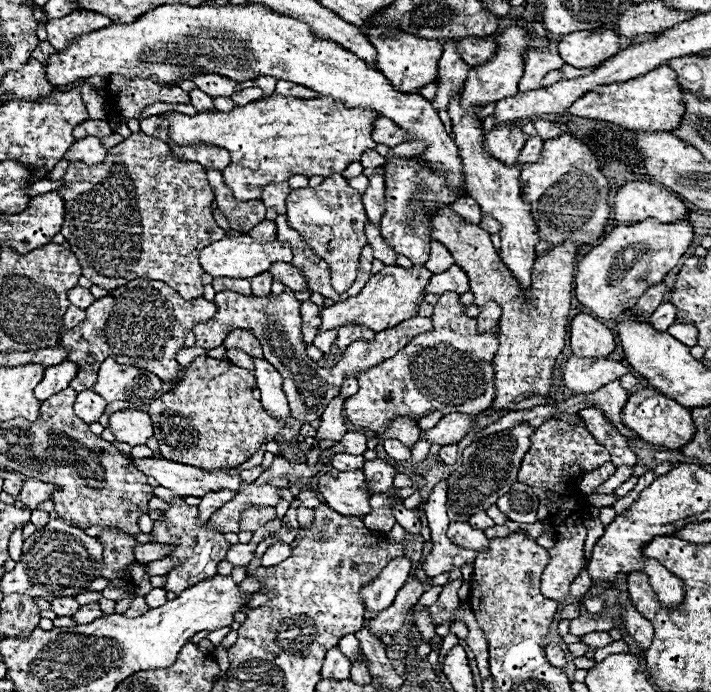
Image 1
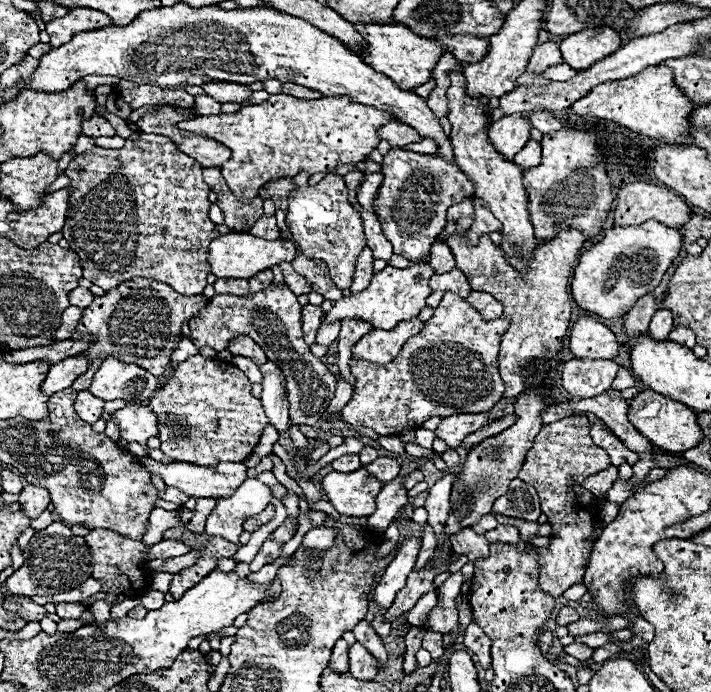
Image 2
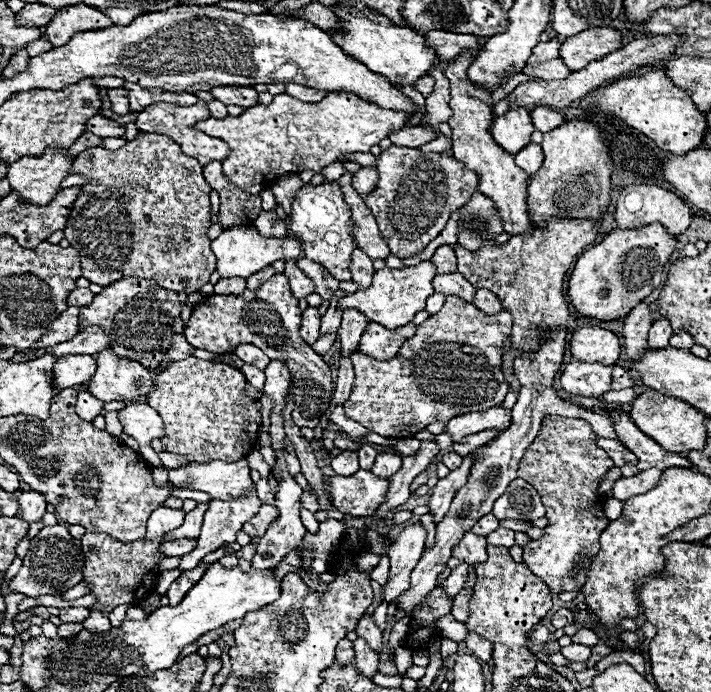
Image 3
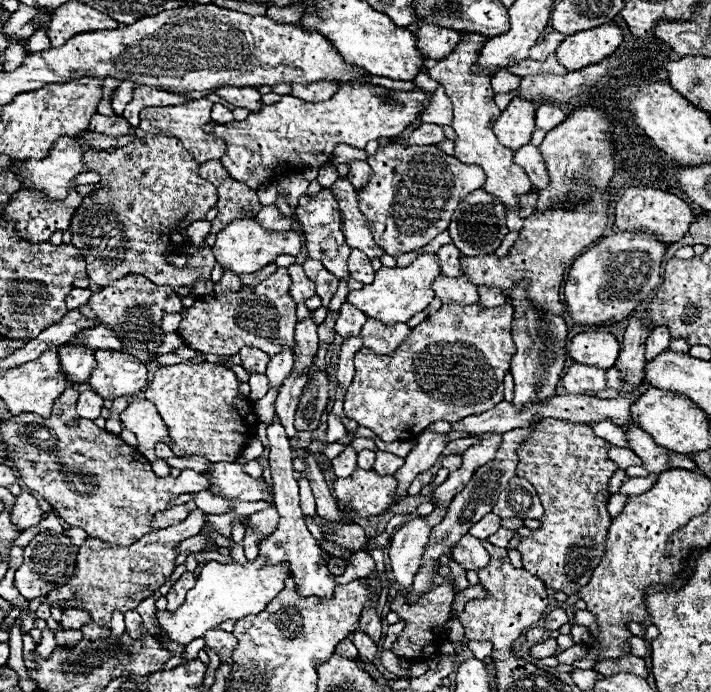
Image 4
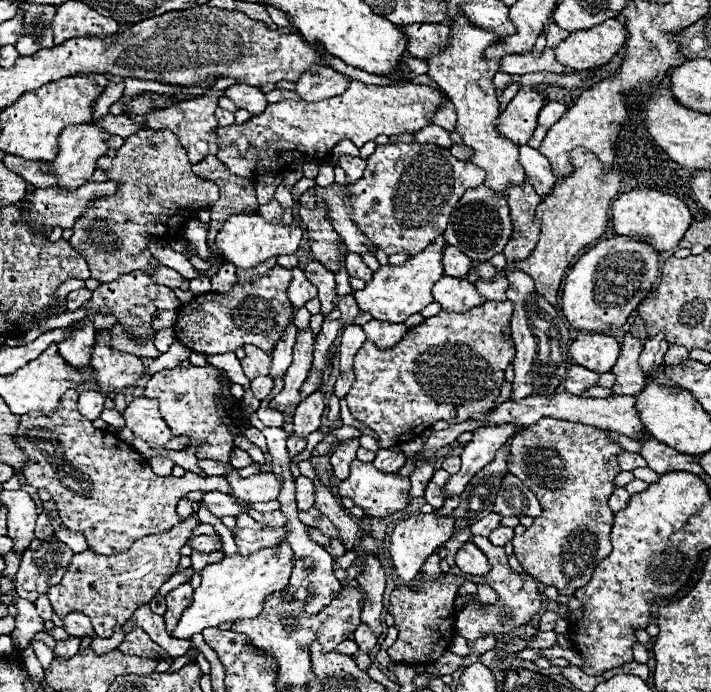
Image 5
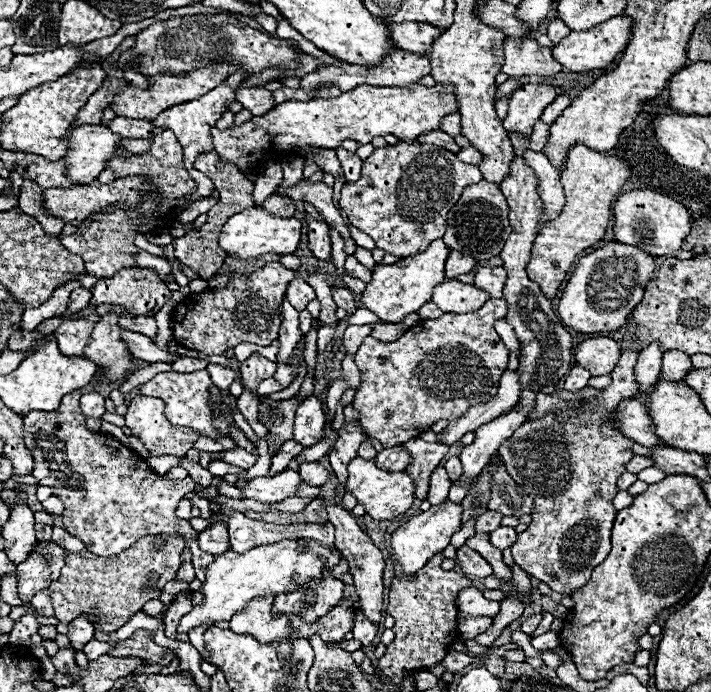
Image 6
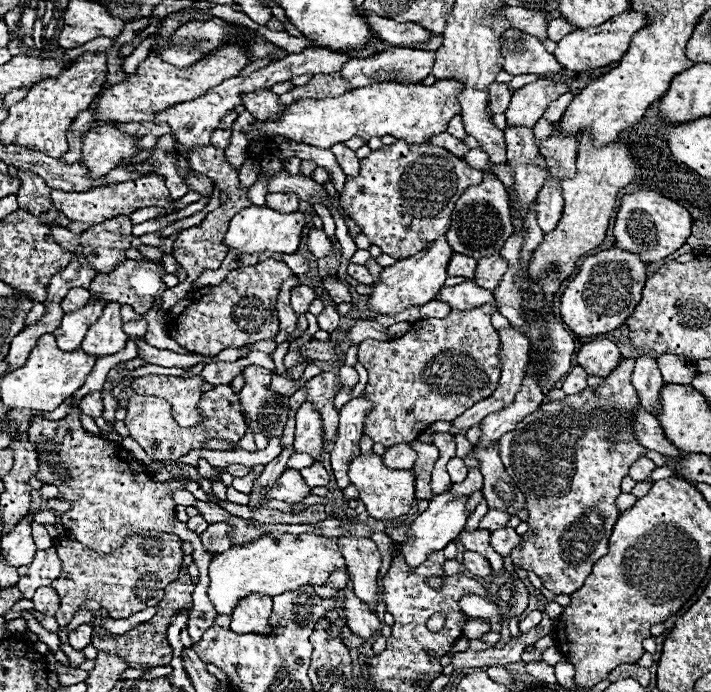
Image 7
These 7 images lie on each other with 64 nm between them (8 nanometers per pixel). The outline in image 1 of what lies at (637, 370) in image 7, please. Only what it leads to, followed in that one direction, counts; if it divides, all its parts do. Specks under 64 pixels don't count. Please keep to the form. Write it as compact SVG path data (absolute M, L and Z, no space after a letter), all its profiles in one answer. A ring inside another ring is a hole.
M662 302L660 308L656 308L656 312L650 316L650 324L654 328L660 328L660 332L666 332L668 326L676 320L676 312L678 308L672 302Z

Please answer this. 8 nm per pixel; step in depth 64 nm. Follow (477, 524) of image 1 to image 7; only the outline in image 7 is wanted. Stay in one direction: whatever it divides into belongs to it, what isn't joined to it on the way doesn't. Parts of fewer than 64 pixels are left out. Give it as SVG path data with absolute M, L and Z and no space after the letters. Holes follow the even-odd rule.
M488 510L482 520L480 520L480 530L496 530L496 528L504 528L506 522L508 522L510 514L508 512L502 512L502 510Z

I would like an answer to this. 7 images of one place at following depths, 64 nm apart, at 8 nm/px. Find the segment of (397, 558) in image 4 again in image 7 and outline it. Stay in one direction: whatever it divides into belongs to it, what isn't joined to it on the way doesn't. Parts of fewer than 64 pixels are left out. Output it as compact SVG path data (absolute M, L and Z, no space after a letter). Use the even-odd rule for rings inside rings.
M444 492L436 498L430 500L430 506L426 512L422 512L410 526L408 526L408 538L410 540L402 540L396 542L396 550L404 556L404 562L408 564L408 568L418 568L420 564L424 564L424 560L428 558L428 554L436 552L436 550L444 550L448 542L452 542L462 530L464 524L468 520L468 512L466 512L466 498L454 498L452 492Z

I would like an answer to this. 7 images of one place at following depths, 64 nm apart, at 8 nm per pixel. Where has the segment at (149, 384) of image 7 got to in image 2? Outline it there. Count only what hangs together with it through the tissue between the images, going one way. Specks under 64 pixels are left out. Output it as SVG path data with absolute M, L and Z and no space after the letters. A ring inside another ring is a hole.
M200 354L178 364L168 374L162 388L150 400L150 410L158 418L158 438L162 452L172 460L216 466L220 462L244 462L256 448L270 420L264 414L262 402L250 394L246 374L220 360Z

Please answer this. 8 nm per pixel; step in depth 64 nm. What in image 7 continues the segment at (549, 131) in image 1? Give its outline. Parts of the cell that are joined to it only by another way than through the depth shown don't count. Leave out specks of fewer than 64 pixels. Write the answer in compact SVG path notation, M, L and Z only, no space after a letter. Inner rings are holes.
M572 92L562 94L558 100L554 100L554 102L546 108L544 118L546 118L548 122L556 122L556 120L560 120L560 116L564 114L564 110L566 110L566 108L568 108L568 104L572 102L572 98L574 98L574 94L572 94Z

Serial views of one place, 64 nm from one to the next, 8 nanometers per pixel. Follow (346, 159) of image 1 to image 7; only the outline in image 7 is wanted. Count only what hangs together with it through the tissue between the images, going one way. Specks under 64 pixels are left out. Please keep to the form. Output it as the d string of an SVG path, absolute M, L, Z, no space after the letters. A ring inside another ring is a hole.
M438 80L432 86L380 82L364 88L354 88L338 98L310 98L288 104L278 120L256 120L246 136L250 144L270 144L274 136L282 136L298 144L310 144L318 148L332 148L334 144L346 142L354 136L360 136L368 142L374 136L386 134L406 140L408 144L420 144L426 142L428 136L444 132L450 118L458 114L458 92L462 92L462 84L456 80ZM214 130L212 132L212 146L218 150L226 150L230 146L232 130Z

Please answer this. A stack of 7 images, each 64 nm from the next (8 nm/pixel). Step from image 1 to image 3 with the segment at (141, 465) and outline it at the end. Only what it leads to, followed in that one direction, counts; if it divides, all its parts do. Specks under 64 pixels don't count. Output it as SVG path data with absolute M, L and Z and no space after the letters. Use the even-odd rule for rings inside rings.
M247 458L238 462L212 460L208 464L186 464L182 468L170 468L168 480L174 486L186 490L206 492L210 498L234 500L246 494L252 486Z

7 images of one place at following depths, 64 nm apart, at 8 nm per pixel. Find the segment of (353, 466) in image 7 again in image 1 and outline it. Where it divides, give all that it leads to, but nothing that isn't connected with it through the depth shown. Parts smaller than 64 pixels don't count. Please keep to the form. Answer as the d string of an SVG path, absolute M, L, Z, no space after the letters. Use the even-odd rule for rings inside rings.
M336 468L328 470L318 480L318 492L324 502L342 516L364 516L370 512L364 474L356 472L338 472Z

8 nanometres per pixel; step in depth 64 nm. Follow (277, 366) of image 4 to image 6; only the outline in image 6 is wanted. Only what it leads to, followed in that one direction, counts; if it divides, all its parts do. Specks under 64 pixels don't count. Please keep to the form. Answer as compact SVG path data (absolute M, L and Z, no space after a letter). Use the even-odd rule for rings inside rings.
M284 300L284 306L282 306L282 314L284 314L284 320L282 320L280 334L278 334L278 344L280 346L278 346L278 358L276 358L276 362L286 366L290 354L294 352L296 344L302 338L302 332L298 328L298 310L292 308L286 300Z

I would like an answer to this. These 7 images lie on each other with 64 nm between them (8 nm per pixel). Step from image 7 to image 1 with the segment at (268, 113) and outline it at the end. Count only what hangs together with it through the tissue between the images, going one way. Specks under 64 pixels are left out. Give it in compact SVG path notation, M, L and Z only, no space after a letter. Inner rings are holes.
M204 72L204 74L194 74L192 80L196 82L196 86L206 92L208 96L232 96L234 92L238 92L236 82L220 76L220 74L212 74L212 72Z

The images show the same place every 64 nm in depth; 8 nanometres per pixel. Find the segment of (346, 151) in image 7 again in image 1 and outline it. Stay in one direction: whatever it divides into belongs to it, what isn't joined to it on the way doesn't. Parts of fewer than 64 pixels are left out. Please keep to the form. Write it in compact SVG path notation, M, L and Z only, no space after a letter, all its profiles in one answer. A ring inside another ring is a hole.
M370 176L370 186L362 196L362 204L372 224L380 224L384 216L384 176Z

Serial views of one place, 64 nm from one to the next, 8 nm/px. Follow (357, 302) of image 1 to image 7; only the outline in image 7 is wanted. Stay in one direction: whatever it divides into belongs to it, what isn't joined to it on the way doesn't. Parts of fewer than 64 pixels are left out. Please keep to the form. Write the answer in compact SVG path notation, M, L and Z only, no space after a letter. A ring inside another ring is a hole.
M440 236L428 248L418 252L416 256L410 256L406 260L398 260L394 266L382 268L378 282L372 286L372 294L368 296L368 306L372 312L384 314L384 316L396 316L398 312L404 312L410 306L422 306L438 294L438 290L444 286L448 260L452 258L454 250L448 246L446 238Z

